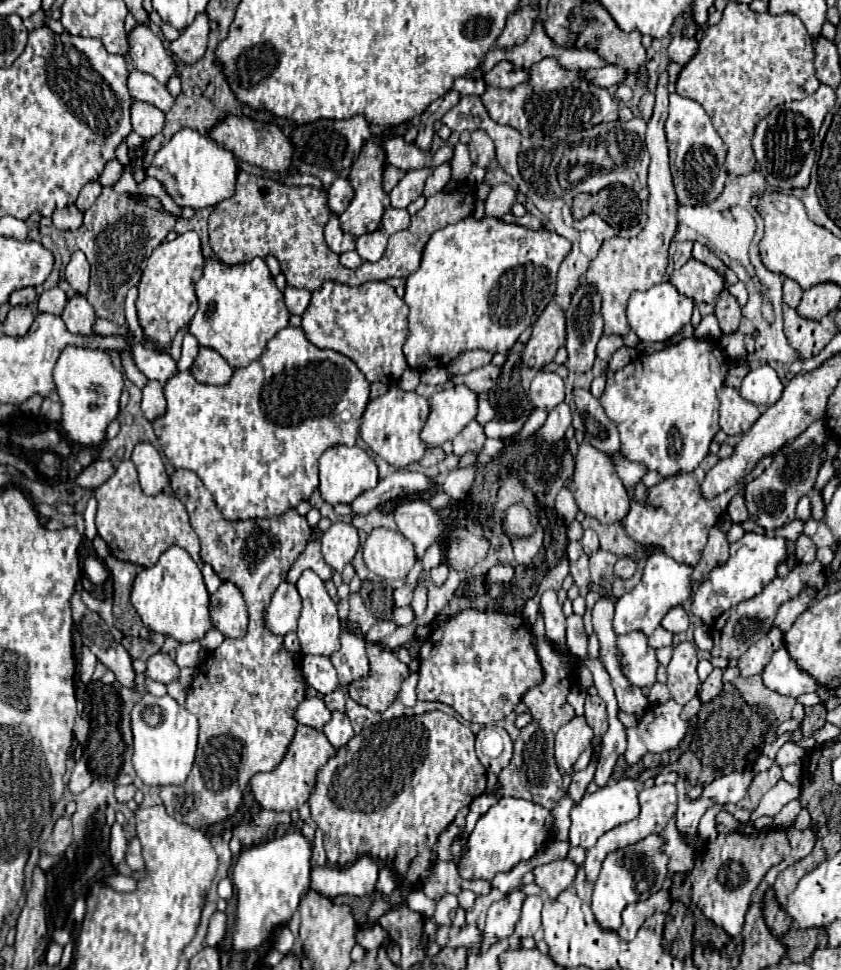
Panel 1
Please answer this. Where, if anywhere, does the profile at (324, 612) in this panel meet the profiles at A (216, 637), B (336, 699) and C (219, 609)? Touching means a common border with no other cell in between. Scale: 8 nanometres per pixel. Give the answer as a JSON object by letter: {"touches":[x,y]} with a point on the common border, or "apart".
{"A":"apart","B":"apart","C":"apart"}

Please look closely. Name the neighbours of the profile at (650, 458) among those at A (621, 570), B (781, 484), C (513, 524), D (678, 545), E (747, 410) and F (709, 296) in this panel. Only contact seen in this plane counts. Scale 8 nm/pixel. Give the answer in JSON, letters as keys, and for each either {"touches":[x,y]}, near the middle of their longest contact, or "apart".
{"A":"apart","B":"apart","C":"apart","D":{"touches":[689,471]},"E":{"touches":[719,406]},"F":"apart"}

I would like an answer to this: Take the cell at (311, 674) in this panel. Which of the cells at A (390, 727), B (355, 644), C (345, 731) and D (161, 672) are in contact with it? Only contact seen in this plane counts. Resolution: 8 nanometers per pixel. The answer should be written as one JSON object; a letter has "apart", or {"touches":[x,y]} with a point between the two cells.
{"A":"apart","B":{"touches":[335,670]},"C":"apart","D":"apart"}

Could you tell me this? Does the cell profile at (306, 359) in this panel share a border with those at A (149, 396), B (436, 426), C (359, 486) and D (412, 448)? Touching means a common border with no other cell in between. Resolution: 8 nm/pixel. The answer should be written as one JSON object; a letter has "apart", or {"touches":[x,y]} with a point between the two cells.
{"A":{"touches":[165,405]},"B":"apart","C":{"touches":[322,453]},"D":{"touches":[362,416]}}

